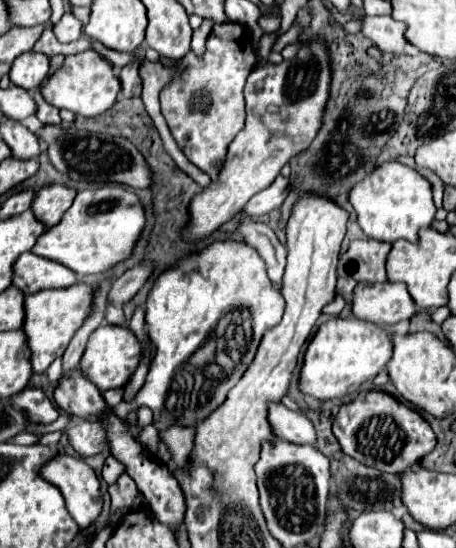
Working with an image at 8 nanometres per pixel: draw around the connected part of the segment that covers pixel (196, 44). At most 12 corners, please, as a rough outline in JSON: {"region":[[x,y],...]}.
{"region":[[211,18],[193,32],[193,52],[197,56],[205,50],[205,38],[213,28]]}

